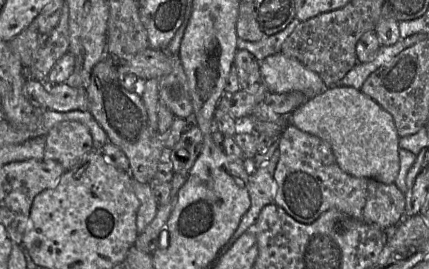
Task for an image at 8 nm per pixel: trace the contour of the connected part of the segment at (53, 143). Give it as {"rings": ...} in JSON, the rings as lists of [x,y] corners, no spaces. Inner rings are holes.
{"rings":[[[63,121],[47,133],[43,159],[58,161],[68,170],[92,149],[93,138],[87,126],[79,121]]]}

